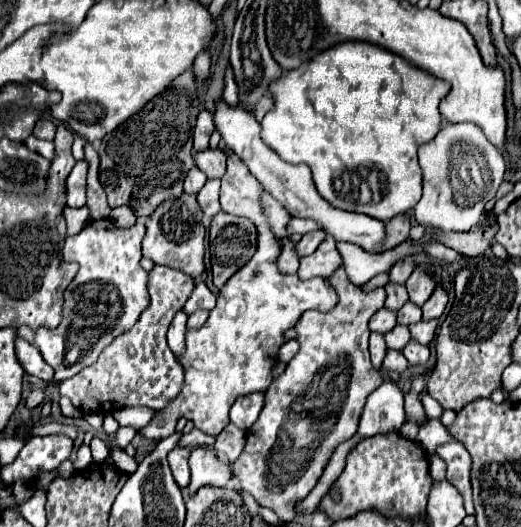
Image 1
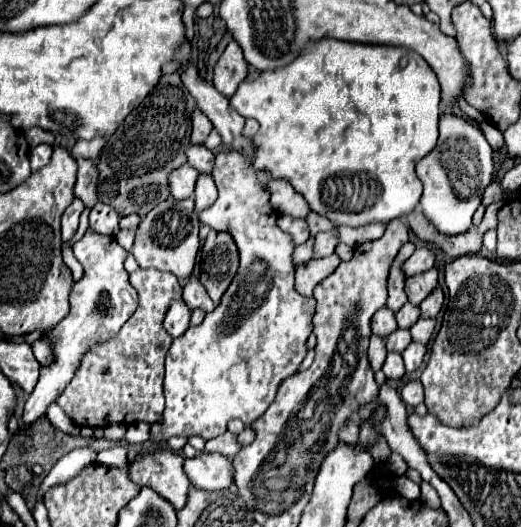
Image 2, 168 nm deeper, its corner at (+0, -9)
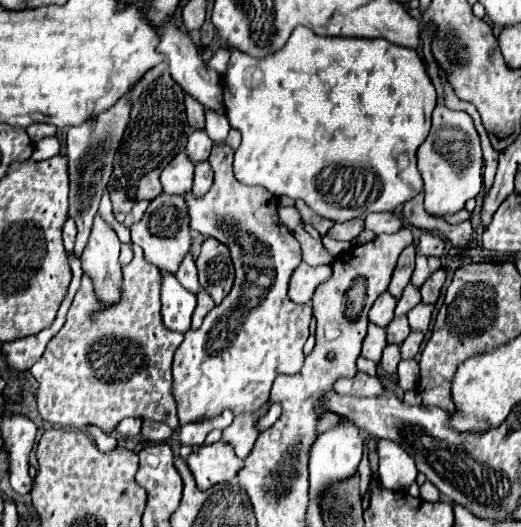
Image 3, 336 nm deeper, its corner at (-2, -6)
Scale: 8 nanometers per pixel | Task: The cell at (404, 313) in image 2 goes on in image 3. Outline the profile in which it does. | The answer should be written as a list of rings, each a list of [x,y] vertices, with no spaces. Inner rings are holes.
[[[409,284],[409,286],[405,288],[405,292],[403,292],[401,300],[397,302],[395,316],[397,316],[397,318],[405,316],[405,314],[407,314],[411,308],[415,308],[419,302],[421,302],[421,294],[419,294],[419,290],[417,290],[413,284]]]

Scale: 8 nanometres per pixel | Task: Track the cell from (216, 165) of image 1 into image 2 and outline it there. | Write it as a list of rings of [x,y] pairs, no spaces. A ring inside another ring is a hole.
[[[189,145],[187,153],[187,161],[189,165],[193,165],[199,173],[211,173],[213,169],[213,151],[209,151],[205,145]]]

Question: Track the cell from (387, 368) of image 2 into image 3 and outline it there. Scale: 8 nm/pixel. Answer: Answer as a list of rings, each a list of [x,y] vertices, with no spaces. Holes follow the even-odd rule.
[[[387,346],[383,350],[383,358],[379,362],[379,366],[387,372],[387,374],[395,374],[397,372],[397,366],[401,362],[401,356],[399,356],[399,346]]]

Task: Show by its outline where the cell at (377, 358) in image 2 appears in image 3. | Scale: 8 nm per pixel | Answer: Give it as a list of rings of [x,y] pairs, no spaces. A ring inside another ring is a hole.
[[[369,324],[369,332],[363,340],[363,350],[361,350],[361,356],[363,358],[369,358],[373,362],[379,362],[381,360],[381,352],[383,348],[387,346],[387,340],[385,340],[385,330],[375,326],[375,324]]]

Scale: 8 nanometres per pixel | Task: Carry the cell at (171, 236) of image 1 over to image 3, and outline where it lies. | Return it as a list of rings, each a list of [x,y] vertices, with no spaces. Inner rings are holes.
[[[169,194],[157,196],[145,210],[143,218],[131,226],[131,240],[143,248],[147,262],[159,266],[163,272],[175,272],[179,268],[179,262],[191,250],[191,228],[185,198]]]

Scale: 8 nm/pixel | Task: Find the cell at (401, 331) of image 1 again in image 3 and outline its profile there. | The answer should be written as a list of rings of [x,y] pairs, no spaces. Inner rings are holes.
[[[393,318],[393,322],[387,326],[387,344],[401,344],[407,334],[411,334],[407,318]]]

